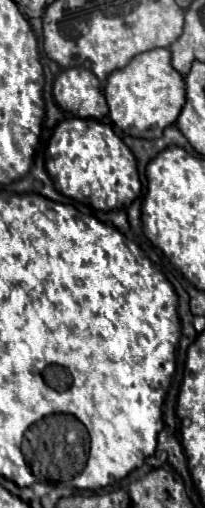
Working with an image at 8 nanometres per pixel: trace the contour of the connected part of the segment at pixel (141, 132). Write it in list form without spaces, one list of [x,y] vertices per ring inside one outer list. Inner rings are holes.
[[[153,48],[131,58],[131,62],[109,74],[105,84],[105,98],[113,124],[135,138],[159,138],[171,126],[185,102],[183,76],[171,66],[167,48]]]

